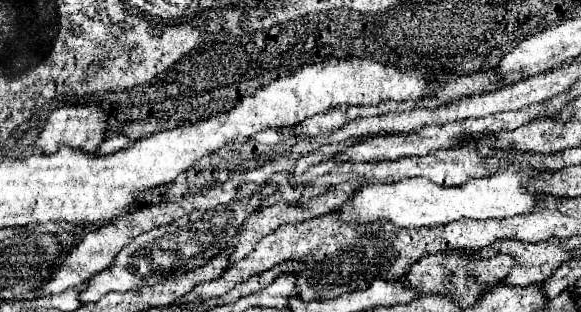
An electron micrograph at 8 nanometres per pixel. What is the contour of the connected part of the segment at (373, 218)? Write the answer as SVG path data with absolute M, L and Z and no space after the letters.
M501 170L493 176L485 178L473 178L461 186L441 188L433 184L431 180L421 178L409 178L399 182L367 182L361 188L357 188L339 208L335 208L331 214L337 214L341 222L365 226L373 222L391 222L399 228L427 228L427 226L441 226L449 224L461 218L509 218L515 214L535 212L547 198L563 200L557 194L551 192L535 192L531 190L533 182L541 180L545 182L547 176L555 174L555 170Z

